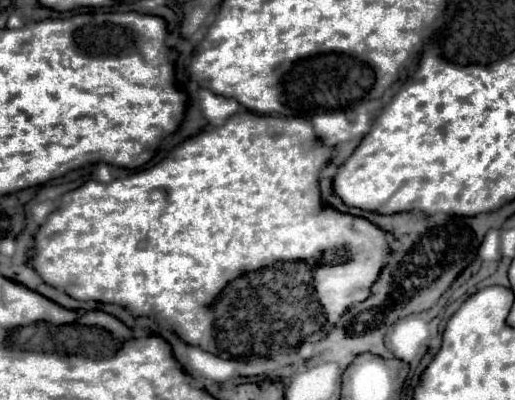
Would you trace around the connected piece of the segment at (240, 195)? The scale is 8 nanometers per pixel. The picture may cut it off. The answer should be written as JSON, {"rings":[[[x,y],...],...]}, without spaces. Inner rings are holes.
{"rings":[[[248,111],[236,113],[224,125],[214,127],[210,131],[200,133],[194,139],[184,141],[182,147],[172,151],[162,163],[154,165],[152,169],[128,175],[124,179],[116,179],[112,183],[88,181],[80,189],[66,193],[62,197],[62,205],[54,213],[50,213],[48,221],[36,233],[34,255],[30,261],[34,269],[38,271],[38,275],[48,285],[64,289],[70,297],[82,299],[82,301],[96,299],[102,303],[116,303],[120,307],[126,307],[132,315],[146,315],[150,319],[168,319],[168,323],[176,329],[176,333],[188,345],[206,349],[208,353],[214,353],[222,359],[248,361],[254,357],[274,357],[282,349],[302,345],[304,337],[310,335],[308,323],[314,323],[314,319],[308,319],[308,317],[314,317],[314,311],[320,313],[320,305],[316,303],[316,293],[320,297],[320,304],[327,317],[323,324],[324,327],[313,334],[314,337],[319,338],[330,332],[352,305],[362,303],[364,299],[368,299],[368,295],[372,295],[372,283],[376,283],[376,279],[380,277],[380,271],[384,269],[392,253],[392,235],[388,235],[388,231],[380,231],[380,227],[376,227],[368,219],[362,219],[350,213],[340,213],[332,207],[324,207],[322,195],[320,195],[320,171],[332,159],[332,153],[334,153],[332,147],[318,141],[318,135],[308,119],[264,117],[264,115],[254,115]],[[320,255],[322,255],[320,261],[340,264],[316,264],[314,259],[318,259]]]}

